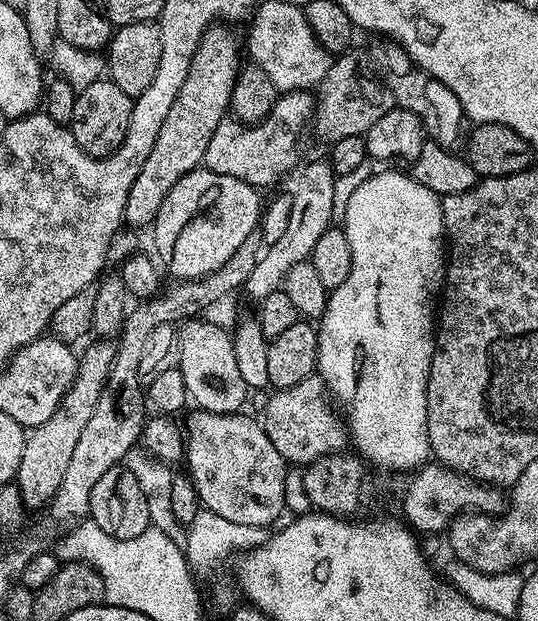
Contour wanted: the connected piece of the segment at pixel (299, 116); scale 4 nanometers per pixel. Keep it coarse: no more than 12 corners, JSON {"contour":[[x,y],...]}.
{"contour":[[314,93],[278,95],[257,124],[221,120],[204,167],[258,190],[302,163]]}

